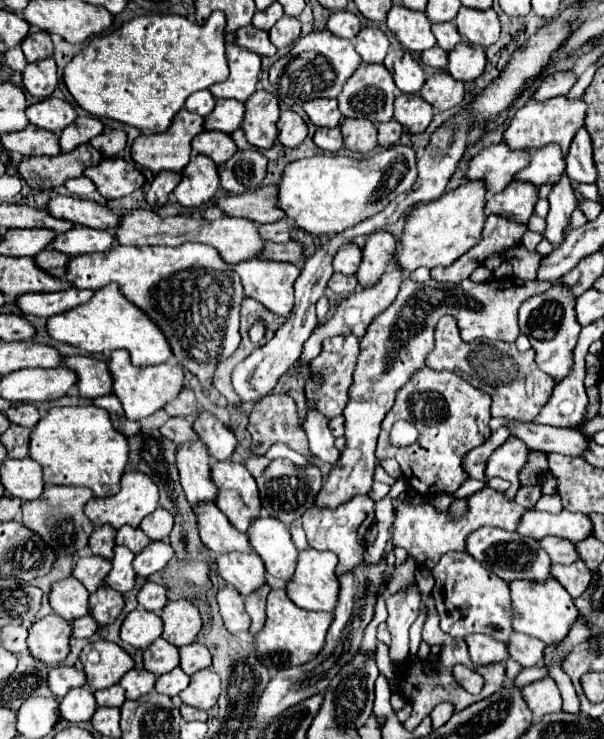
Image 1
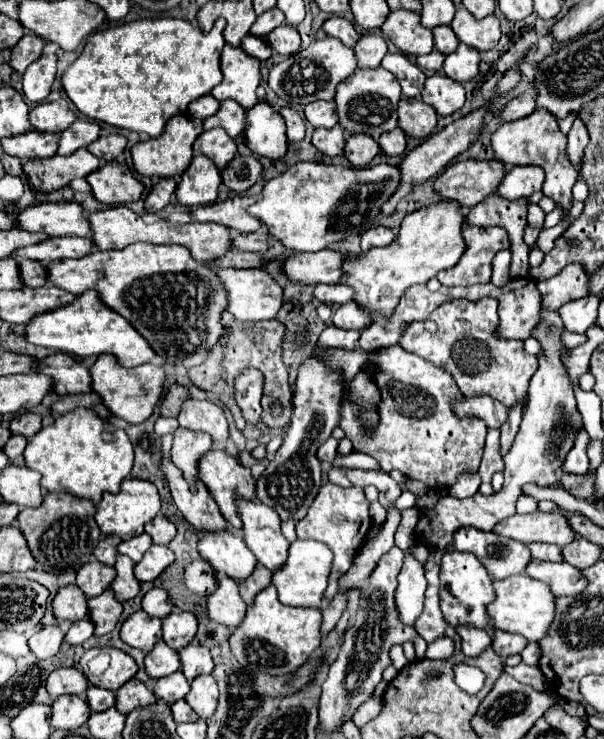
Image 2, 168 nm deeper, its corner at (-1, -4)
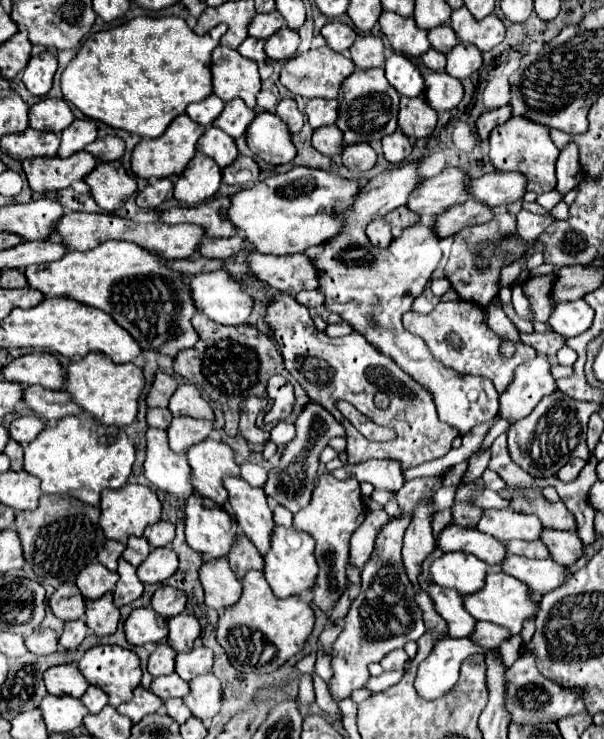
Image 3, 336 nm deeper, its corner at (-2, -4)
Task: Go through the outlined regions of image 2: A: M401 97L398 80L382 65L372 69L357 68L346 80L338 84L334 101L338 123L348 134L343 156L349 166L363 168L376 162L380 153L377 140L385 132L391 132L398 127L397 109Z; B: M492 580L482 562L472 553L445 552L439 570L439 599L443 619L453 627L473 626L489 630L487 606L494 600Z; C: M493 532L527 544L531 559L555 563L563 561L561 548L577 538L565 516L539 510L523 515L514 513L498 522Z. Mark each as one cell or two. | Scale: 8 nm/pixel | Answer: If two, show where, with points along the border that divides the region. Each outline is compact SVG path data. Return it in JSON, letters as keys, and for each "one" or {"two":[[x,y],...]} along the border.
{"A":{"two":[[348,134],[355,132],[365,133],[376,141]]},"B":"one","C":{"two":[[527,545],[530,542],[555,543],[560,549]]}}

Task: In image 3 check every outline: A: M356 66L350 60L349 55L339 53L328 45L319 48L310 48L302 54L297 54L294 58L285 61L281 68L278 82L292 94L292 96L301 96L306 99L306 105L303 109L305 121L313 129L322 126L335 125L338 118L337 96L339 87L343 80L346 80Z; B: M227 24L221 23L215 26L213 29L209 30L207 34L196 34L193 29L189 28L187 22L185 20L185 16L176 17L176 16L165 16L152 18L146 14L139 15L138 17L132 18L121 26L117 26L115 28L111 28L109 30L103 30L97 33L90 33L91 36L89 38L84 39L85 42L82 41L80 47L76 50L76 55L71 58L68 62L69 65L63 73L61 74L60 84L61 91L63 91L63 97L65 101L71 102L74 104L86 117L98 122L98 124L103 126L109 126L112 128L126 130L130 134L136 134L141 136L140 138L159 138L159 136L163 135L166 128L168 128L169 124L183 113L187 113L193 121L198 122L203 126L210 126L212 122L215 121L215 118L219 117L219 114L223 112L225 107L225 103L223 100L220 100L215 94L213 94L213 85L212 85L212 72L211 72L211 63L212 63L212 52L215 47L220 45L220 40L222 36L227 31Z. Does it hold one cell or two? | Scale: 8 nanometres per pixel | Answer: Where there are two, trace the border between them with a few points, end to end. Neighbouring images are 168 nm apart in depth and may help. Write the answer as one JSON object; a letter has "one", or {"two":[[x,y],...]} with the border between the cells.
{"A":{"two":[[336,99],[312,97],[306,101]]},"B":{"two":[[212,93],[190,103],[185,109],[186,112]]}}

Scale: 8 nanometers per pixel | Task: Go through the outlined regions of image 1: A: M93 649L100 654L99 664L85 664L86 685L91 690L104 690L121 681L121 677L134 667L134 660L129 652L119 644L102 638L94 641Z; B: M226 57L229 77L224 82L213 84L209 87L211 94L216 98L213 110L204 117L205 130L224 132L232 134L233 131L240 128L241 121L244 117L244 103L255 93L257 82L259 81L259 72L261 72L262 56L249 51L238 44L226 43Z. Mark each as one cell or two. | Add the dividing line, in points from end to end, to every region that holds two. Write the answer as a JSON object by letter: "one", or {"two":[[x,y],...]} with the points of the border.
{"A":"one","B":{"two":[[216,99],[232,98],[238,99],[243,103]]}}

